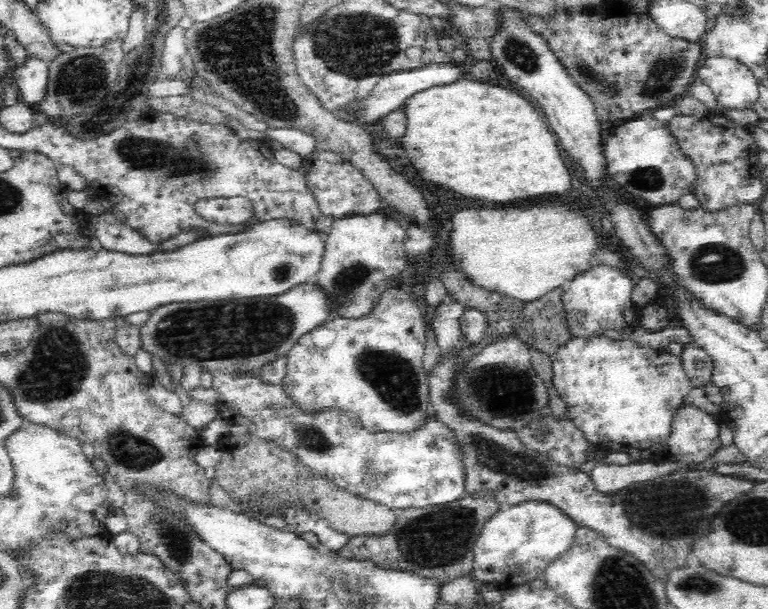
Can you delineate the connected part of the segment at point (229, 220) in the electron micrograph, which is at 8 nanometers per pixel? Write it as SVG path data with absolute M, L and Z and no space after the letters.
M243 196L198 199L192 204L195 214L206 222L222 223L223 225L239 225L254 216L254 205Z

